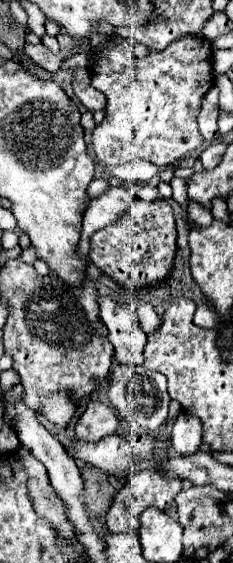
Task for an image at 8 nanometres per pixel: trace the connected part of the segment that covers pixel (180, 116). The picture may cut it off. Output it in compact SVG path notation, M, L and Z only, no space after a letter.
M116 38L108 46L94 54L92 60L92 86L108 98L104 108L106 116L92 132L92 146L96 160L102 166L120 166L130 160L148 160L158 166L172 166L188 152L196 150L204 140L198 132L196 116L200 112L200 102L204 94L212 88L212 52L206 40L202 38L182 38L170 44L166 50L156 52L142 44L132 44L132 40Z

